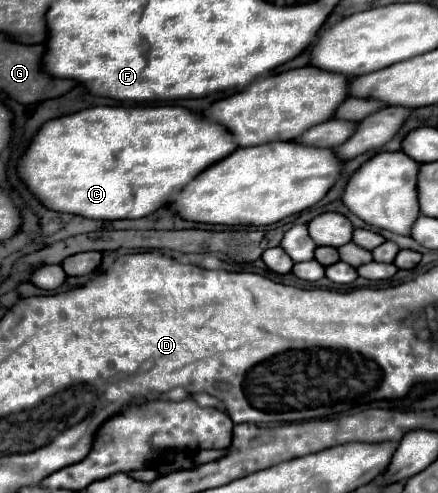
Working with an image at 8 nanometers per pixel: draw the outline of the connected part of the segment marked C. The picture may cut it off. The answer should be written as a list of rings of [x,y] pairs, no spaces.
[[[117,105],[117,107],[89,107],[71,115],[63,115],[57,119],[49,119],[45,121],[39,131],[35,133],[35,137],[31,139],[29,147],[25,149],[25,153],[21,155],[19,163],[17,163],[17,177],[27,185],[27,189],[51,211],[63,211],[63,213],[71,213],[71,215],[81,215],[87,219],[103,219],[103,221],[113,221],[113,219],[139,219],[145,217],[153,211],[157,211],[159,207],[167,205],[177,193],[181,193],[181,189],[193,179],[197,177],[197,173],[201,173],[203,169],[207,169],[209,165],[225,159],[229,153],[233,153],[233,149],[237,149],[237,145],[233,143],[233,139],[229,137],[229,133],[225,133],[225,129],[221,129],[221,125],[213,125],[209,121],[205,121],[201,115],[191,113],[185,107],[175,107],[175,105]]]

